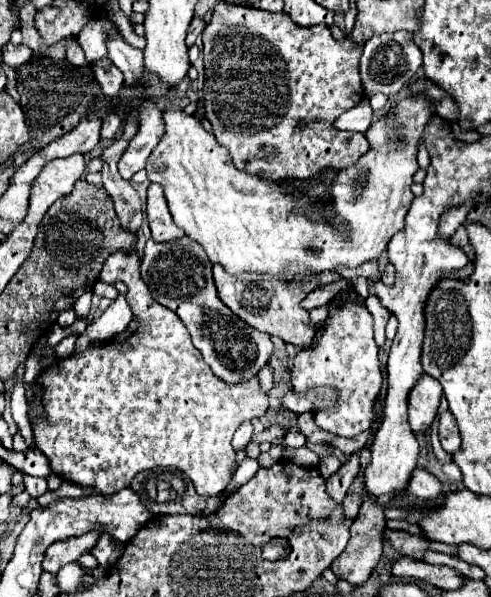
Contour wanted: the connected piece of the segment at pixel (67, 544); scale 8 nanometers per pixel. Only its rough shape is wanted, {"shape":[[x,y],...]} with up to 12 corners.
{"shape":[[100,532],[66,538],[46,550],[42,568],[56,576],[64,564],[90,554]]}

